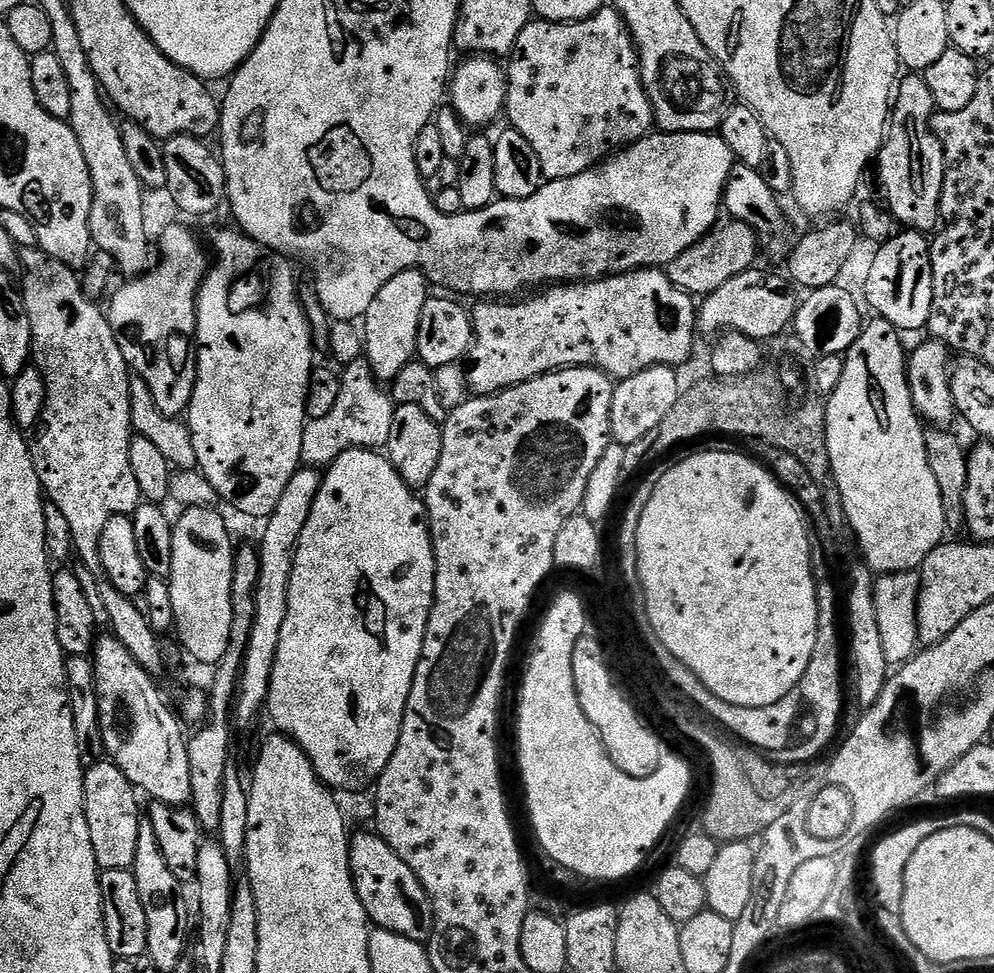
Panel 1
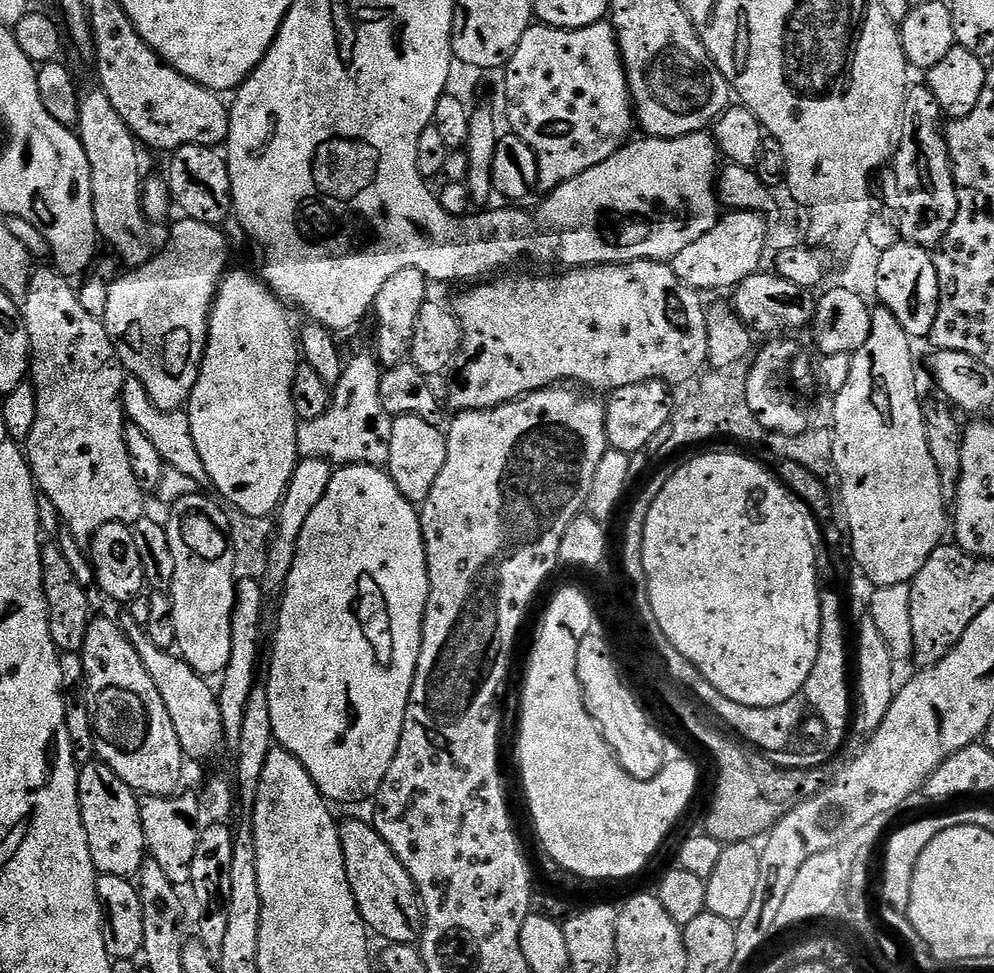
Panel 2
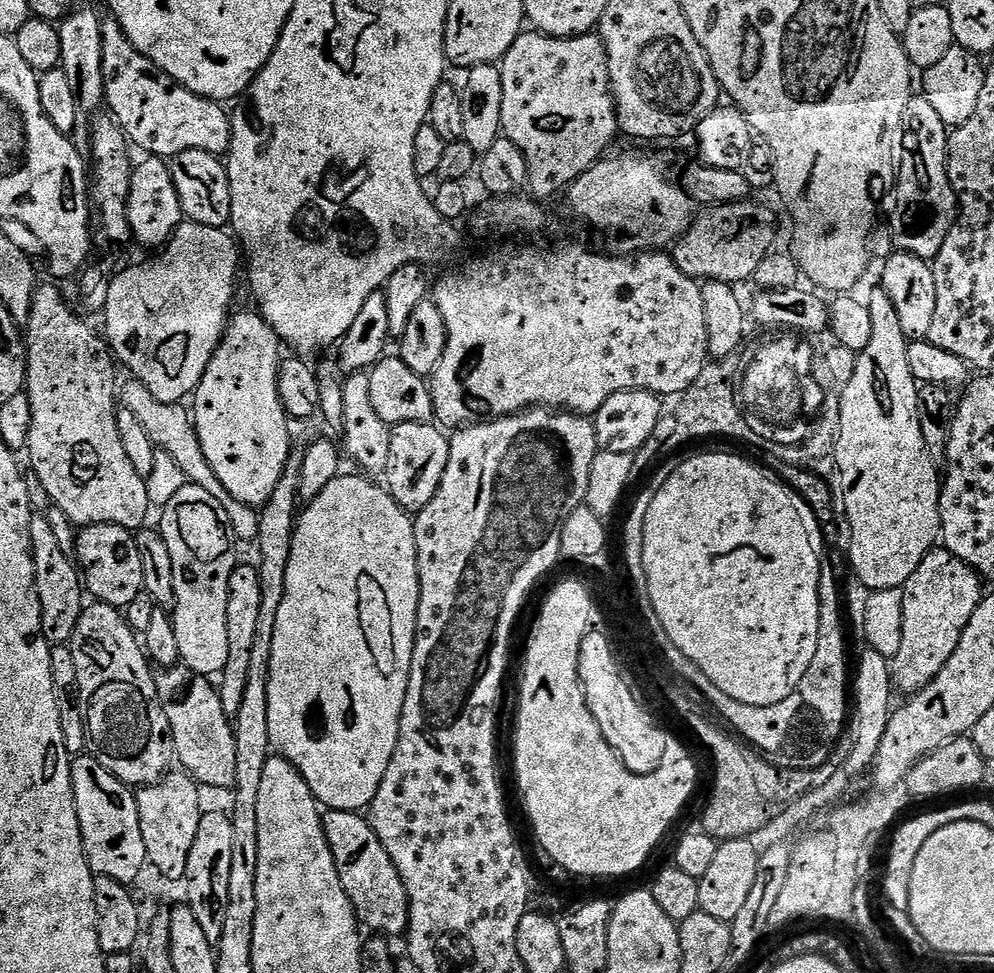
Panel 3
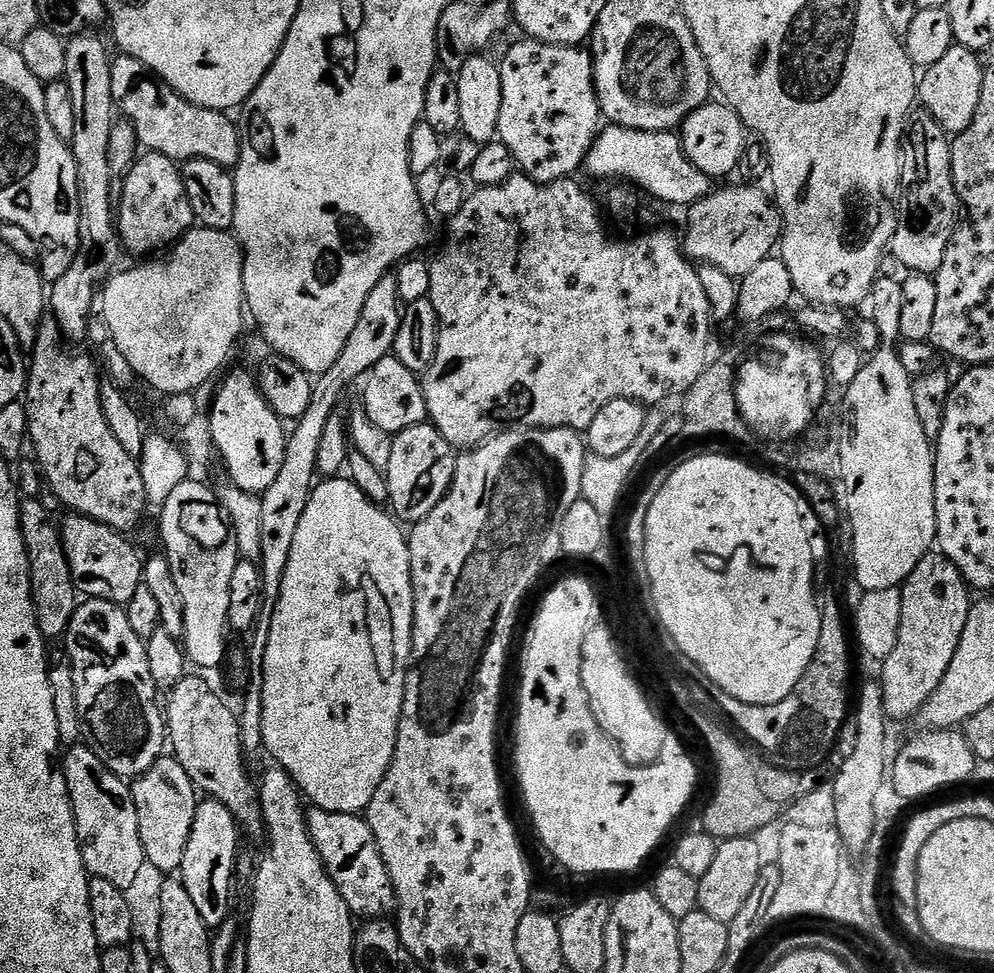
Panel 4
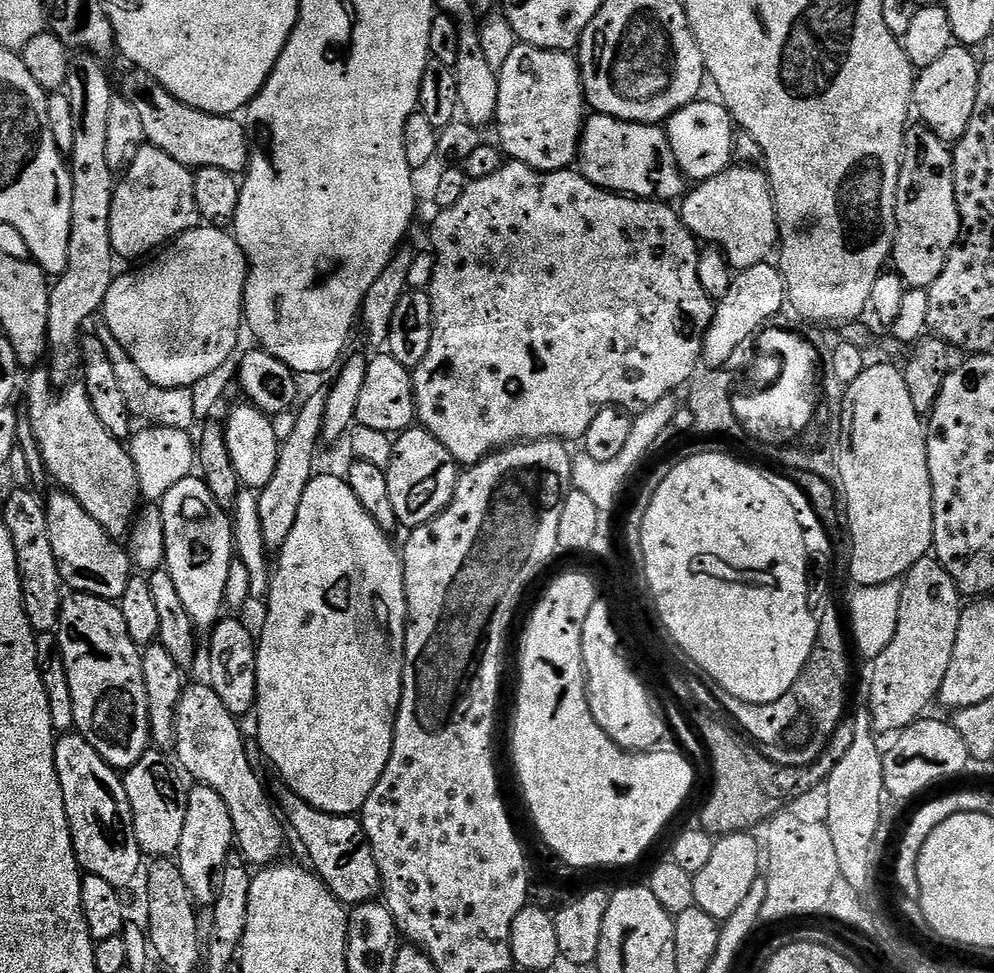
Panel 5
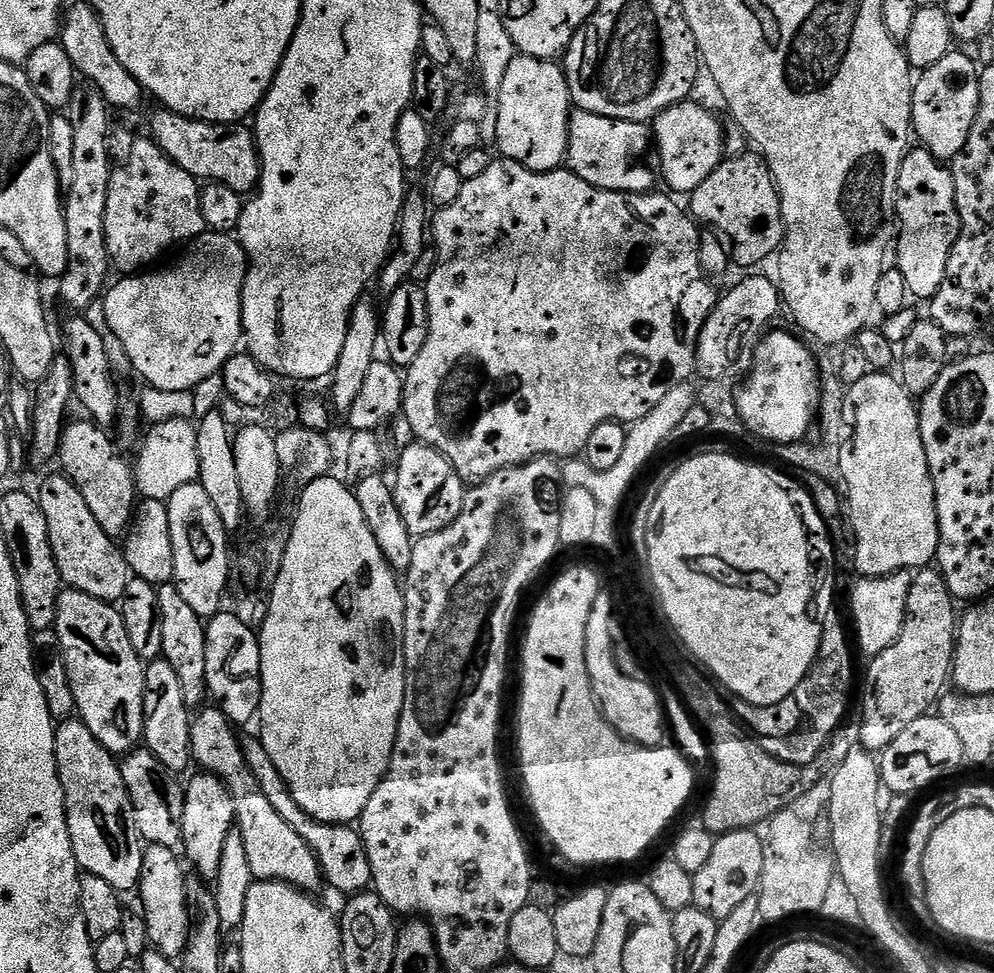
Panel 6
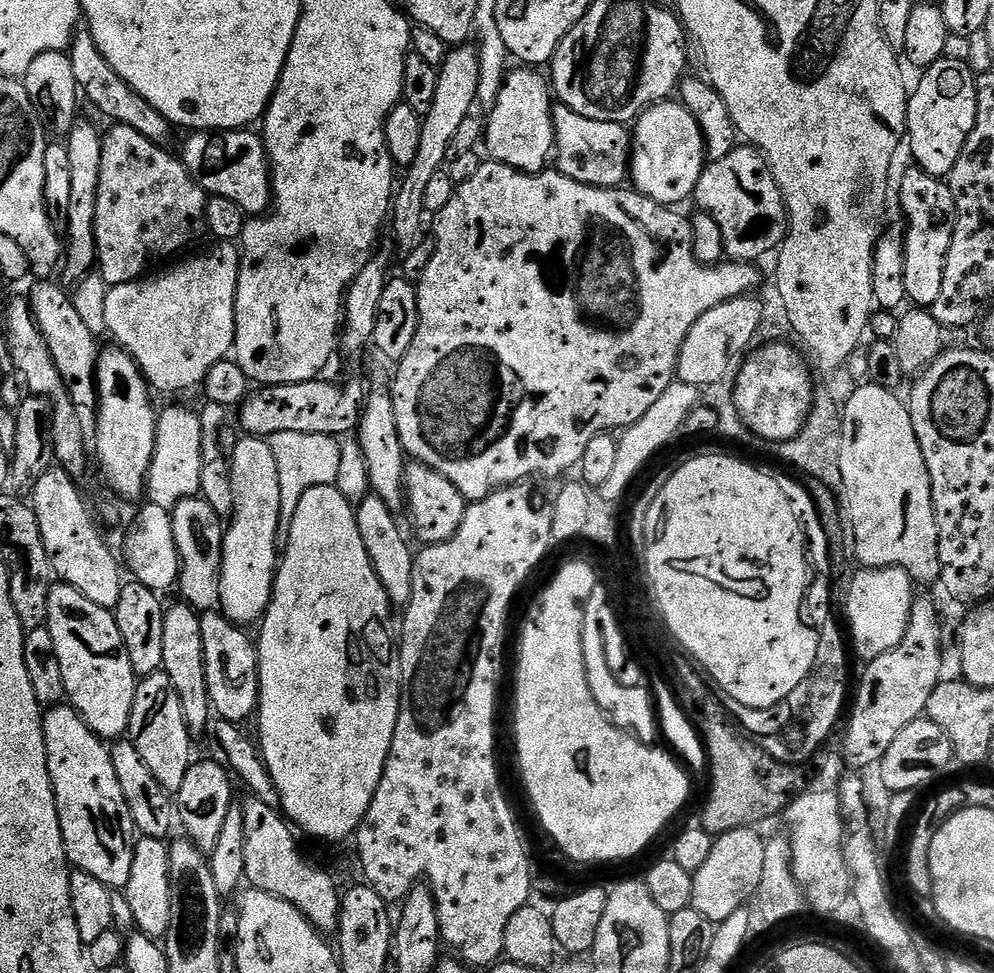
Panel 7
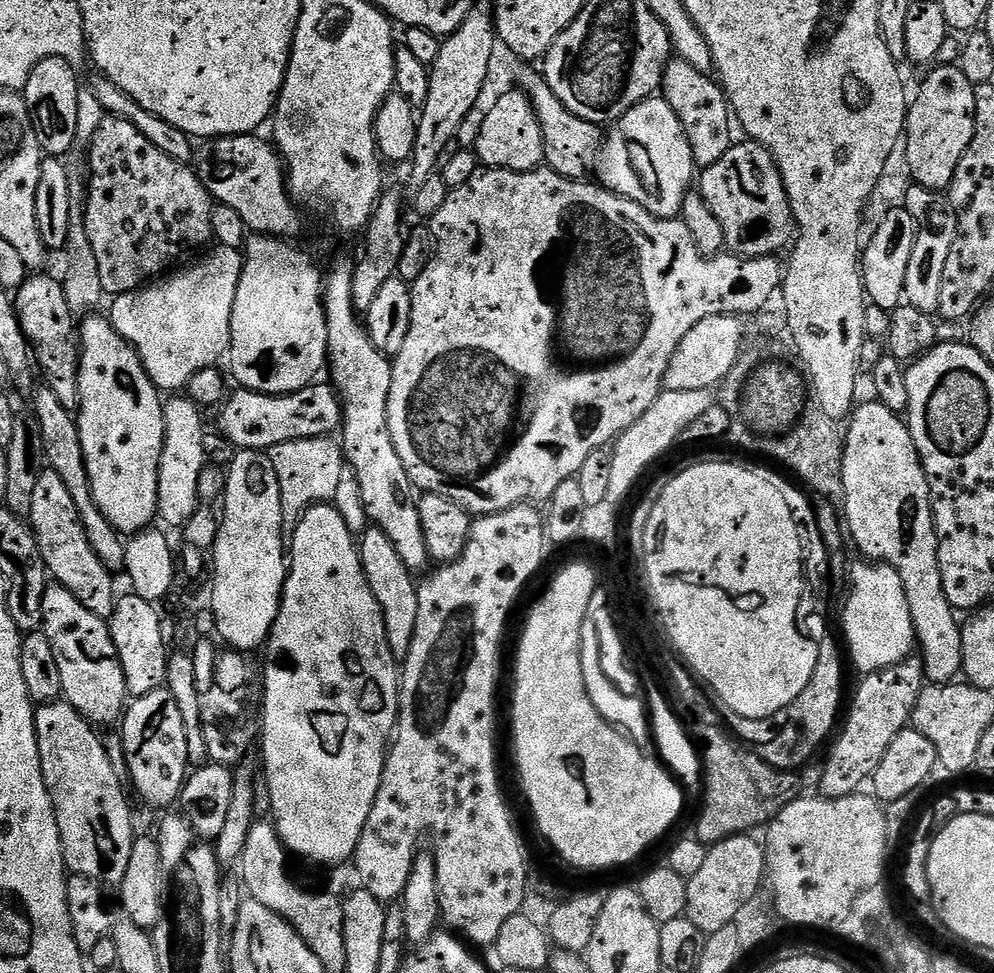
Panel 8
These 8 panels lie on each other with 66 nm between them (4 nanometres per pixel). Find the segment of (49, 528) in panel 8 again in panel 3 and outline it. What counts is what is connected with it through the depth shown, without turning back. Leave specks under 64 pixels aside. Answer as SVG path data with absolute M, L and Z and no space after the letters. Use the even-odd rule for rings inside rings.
M90 524L79 529L80 537L76 540L75 559L82 573L82 583L89 597L95 598L101 604L119 610L127 609L134 598L144 591L144 574L142 572L142 554L138 550L138 542L135 535L129 529L117 524Z

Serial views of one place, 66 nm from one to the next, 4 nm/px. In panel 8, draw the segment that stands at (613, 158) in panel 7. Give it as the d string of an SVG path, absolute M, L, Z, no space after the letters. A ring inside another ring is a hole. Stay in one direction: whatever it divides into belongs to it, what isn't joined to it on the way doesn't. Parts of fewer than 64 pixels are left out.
M539 71L524 72L520 76L519 87L528 96L534 106L538 122L542 126L544 139L544 164L552 171L562 174L571 180L584 180L587 172L597 167L602 155L602 128L601 125L591 124L578 118L568 109L550 90L543 75Z

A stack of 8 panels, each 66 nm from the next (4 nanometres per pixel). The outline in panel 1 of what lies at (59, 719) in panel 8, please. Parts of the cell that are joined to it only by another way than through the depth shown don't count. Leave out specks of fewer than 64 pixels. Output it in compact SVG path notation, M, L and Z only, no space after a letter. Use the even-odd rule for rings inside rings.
M96 762L84 774L84 809L94 842L96 863L104 870L128 870L135 862L139 828L142 825L140 808L136 805L137 789L126 774L111 762Z

